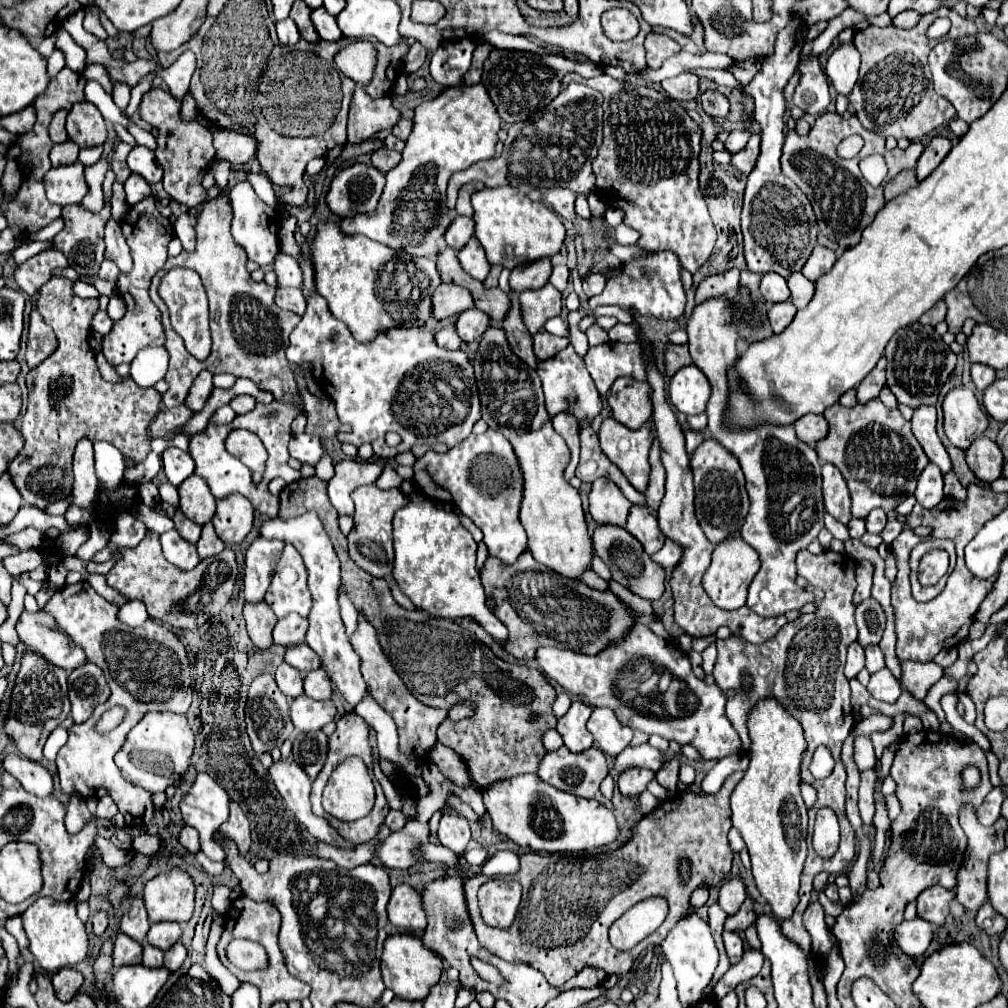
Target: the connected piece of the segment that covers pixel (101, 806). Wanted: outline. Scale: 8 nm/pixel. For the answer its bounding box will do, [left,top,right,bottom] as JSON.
[96,795,118,819]

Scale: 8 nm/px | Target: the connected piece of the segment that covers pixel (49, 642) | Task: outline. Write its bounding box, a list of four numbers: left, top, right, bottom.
[15,612,85,672]

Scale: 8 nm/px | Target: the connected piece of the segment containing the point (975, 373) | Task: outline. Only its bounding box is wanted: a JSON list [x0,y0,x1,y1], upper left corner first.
[971,364,995,390]

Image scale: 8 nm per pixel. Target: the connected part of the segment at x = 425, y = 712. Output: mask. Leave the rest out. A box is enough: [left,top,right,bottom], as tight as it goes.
[351,614,447,758]

